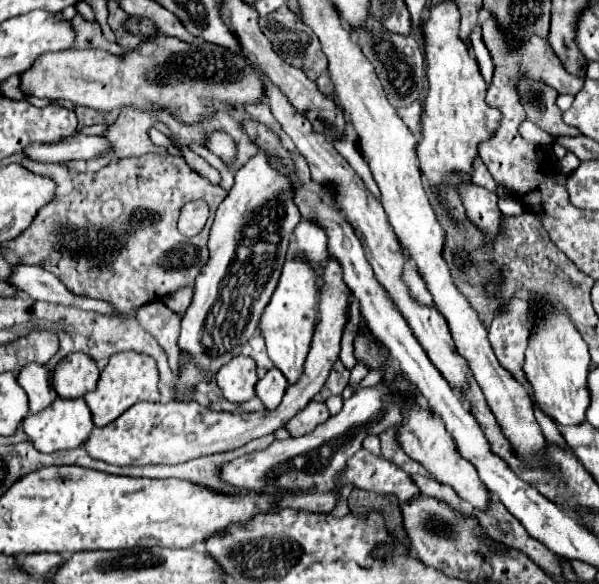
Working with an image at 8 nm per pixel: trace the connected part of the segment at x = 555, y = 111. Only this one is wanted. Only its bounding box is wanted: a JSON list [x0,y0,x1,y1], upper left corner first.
[516,76,580,136]

